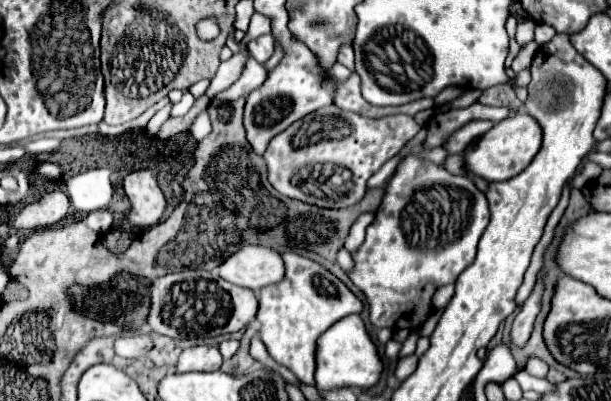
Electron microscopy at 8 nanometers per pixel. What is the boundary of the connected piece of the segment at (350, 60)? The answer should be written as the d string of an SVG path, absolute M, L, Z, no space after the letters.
M343 46L341 54L337 56L337 62L341 62L343 66L347 66L351 72L355 72L355 56L353 56L353 48L351 46Z

